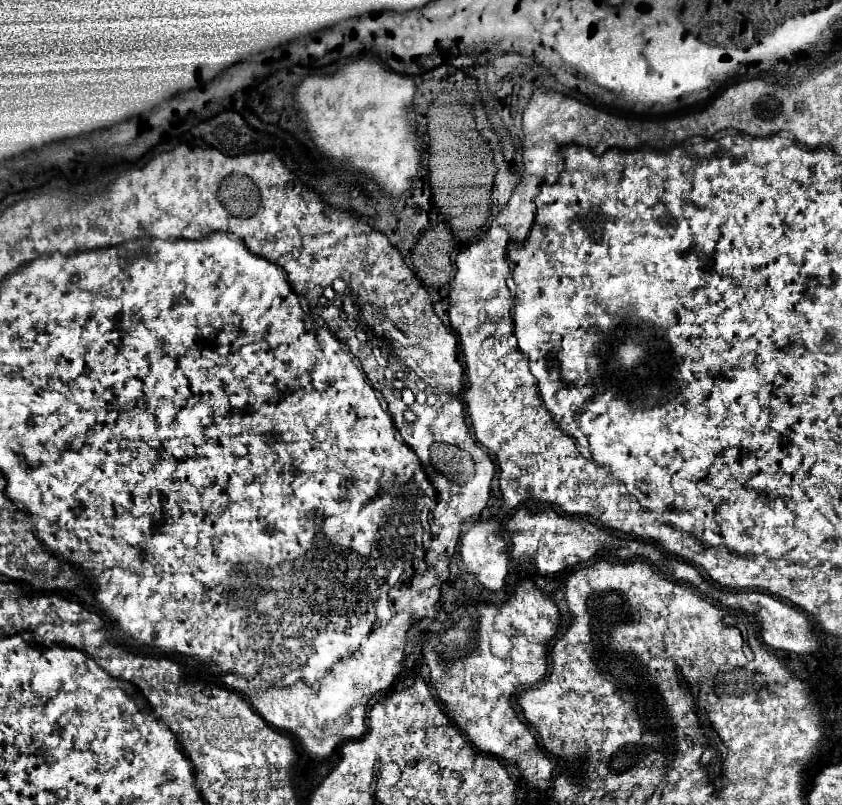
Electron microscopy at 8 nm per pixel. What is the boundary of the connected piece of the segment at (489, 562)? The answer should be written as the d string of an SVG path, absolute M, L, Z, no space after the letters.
M499 518L479 522L461 540L461 558L467 570L487 588L501 590L507 570L507 546L499 534Z

